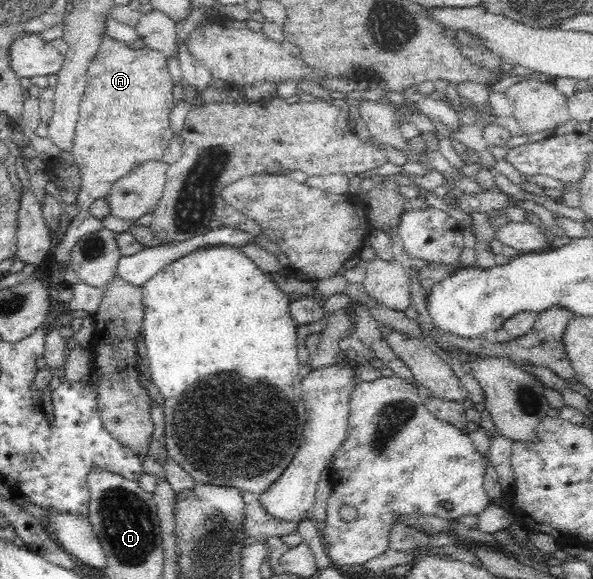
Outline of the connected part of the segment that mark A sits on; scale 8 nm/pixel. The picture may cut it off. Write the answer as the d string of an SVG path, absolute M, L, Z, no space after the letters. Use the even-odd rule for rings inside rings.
M106 34L101 37L101 45L94 55L87 73L85 91L78 107L77 129L72 150L73 161L79 166L82 175L76 200L79 213L62 230L61 242L57 245L54 253L56 262L62 271L63 264L70 262L70 251L74 243L77 243L81 236L104 227L101 221L89 213L91 203L100 197L106 197L112 185L120 177L131 173L140 164L161 162L165 150L174 137L174 132L169 126L169 113L175 105L173 100L174 85L167 67L167 62L171 57L147 47L131 49L127 43L116 41Z

